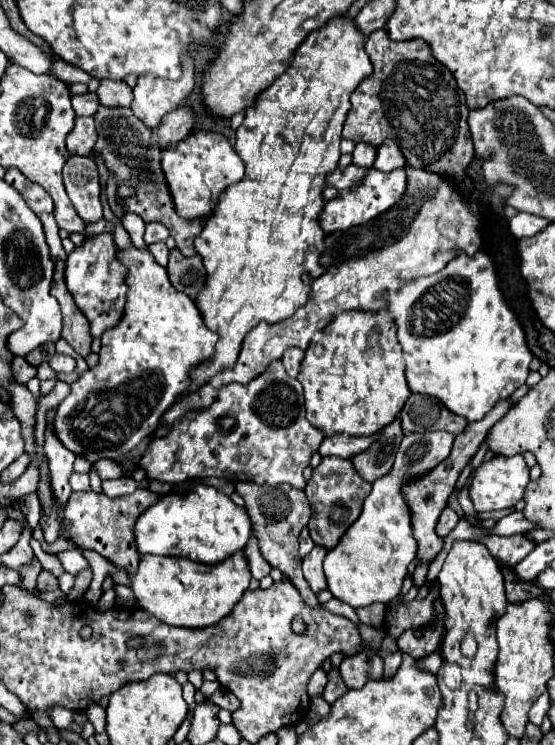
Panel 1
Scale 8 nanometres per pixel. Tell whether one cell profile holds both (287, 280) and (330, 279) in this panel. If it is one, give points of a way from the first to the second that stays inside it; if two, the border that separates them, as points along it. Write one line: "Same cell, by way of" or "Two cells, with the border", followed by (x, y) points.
Two cells, with the border (307, 300), (311, 289), (306, 282), (303, 282), (303, 274), (309, 273), (311, 278), (319, 277), (319, 274), (325, 271), (324, 266), (319, 260)

